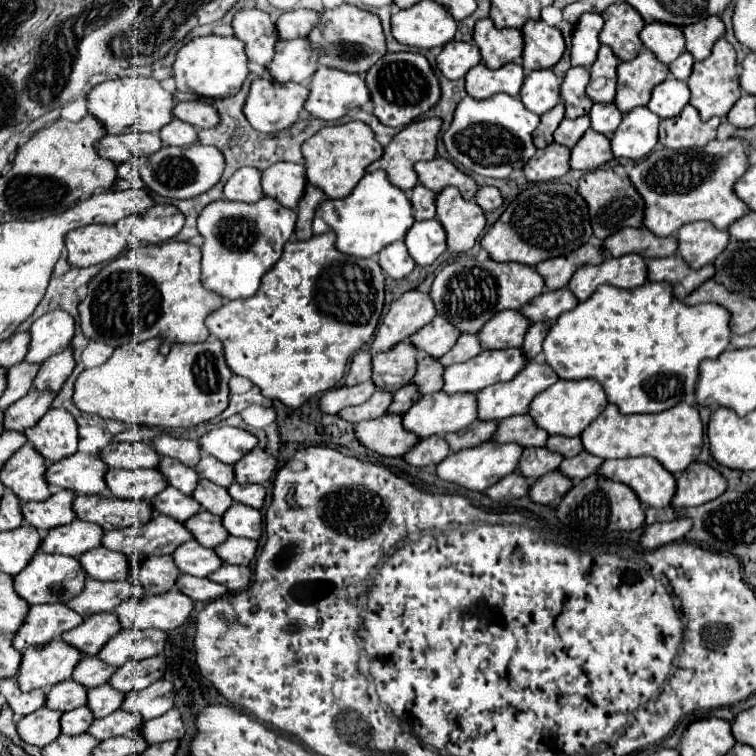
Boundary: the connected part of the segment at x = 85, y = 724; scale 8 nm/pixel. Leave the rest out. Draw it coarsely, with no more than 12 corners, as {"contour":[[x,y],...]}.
{"contour":[[86,706],[64,712],[62,734],[88,732],[94,714]]}

